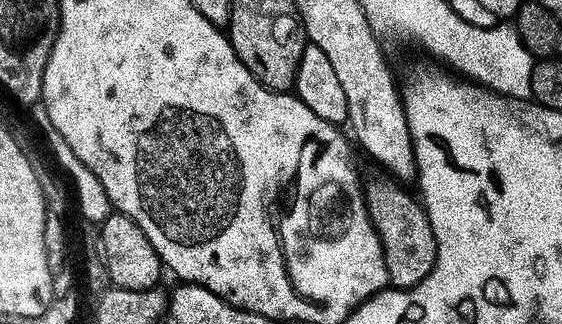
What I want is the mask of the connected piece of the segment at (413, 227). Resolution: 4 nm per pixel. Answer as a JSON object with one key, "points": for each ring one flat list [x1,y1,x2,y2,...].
{"points":[[383,178,367,184,368,212,384,246,389,284,395,290,409,291,422,285,422,281,426,281,426,277,430,277,434,269,436,264,434,229,430,225,430,217,425,213,423,206,415,198,412,200,404,192,407,190,403,186,391,178]]}

